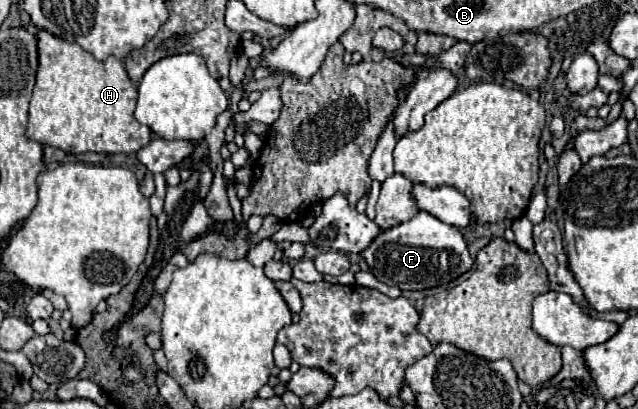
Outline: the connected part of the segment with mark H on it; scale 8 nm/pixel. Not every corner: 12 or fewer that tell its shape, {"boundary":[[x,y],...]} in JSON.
{"boundary":[[33,30],[27,138],[71,154],[137,154],[123,60]]}

